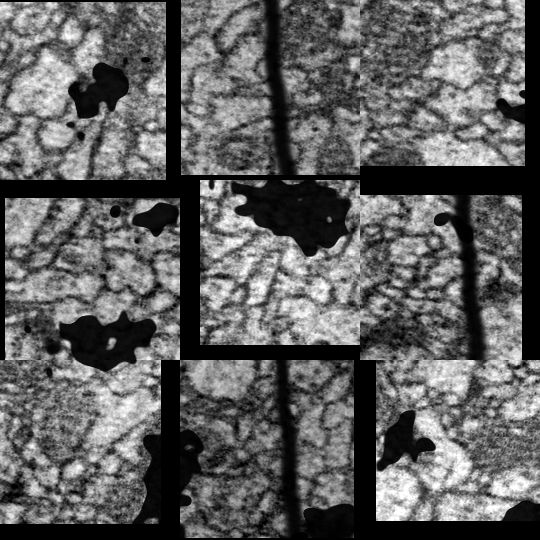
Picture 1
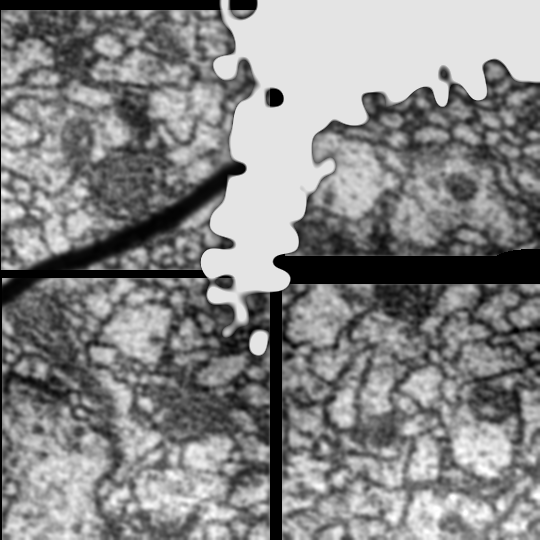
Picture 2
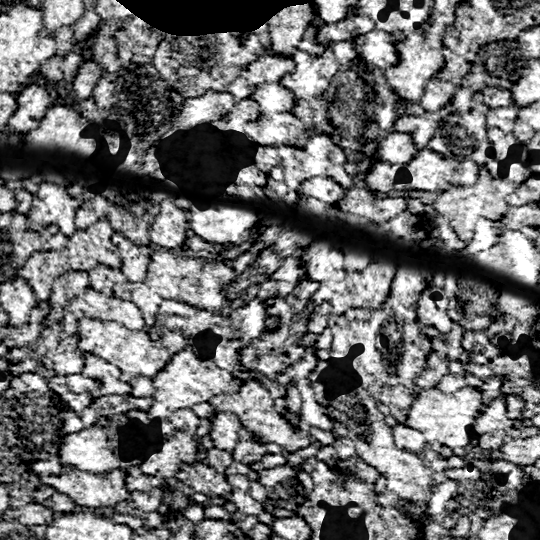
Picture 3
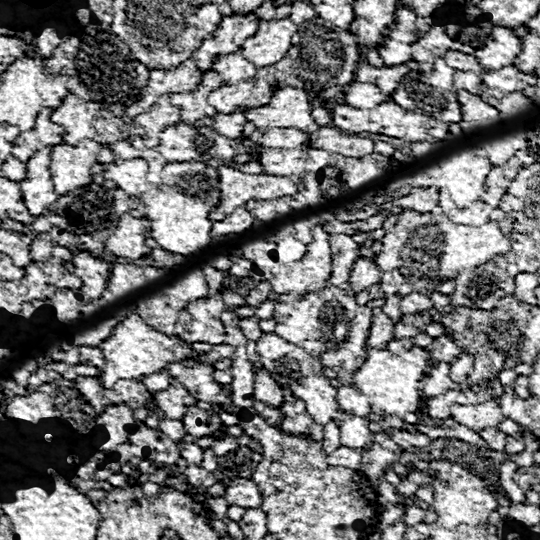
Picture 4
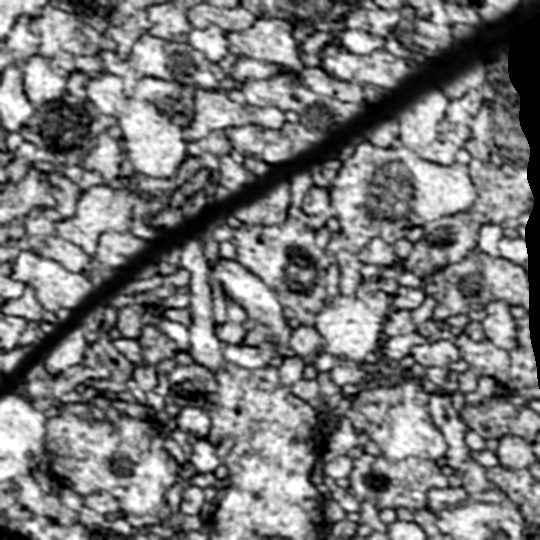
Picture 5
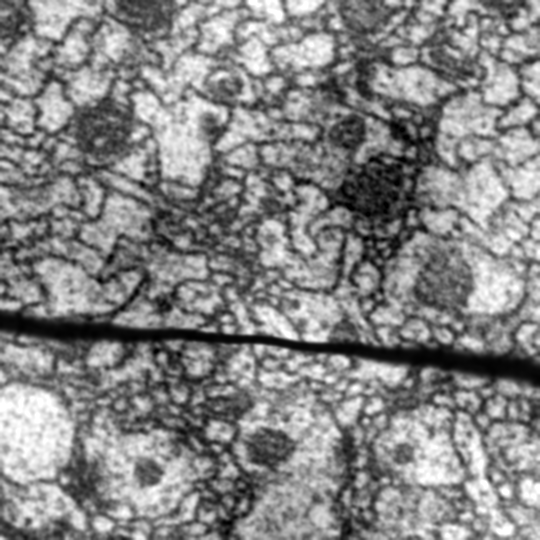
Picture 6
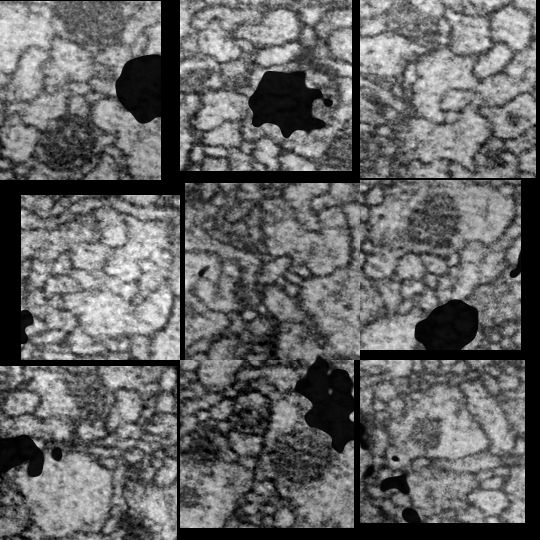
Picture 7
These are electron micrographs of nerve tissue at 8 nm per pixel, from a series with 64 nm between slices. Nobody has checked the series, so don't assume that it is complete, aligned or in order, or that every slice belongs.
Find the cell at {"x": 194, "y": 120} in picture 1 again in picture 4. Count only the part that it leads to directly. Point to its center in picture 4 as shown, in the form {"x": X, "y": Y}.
{"x": 181, "y": 143}

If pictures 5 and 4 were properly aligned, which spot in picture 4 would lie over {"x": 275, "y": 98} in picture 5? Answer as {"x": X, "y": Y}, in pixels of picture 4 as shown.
{"x": 292, "y": 162}

